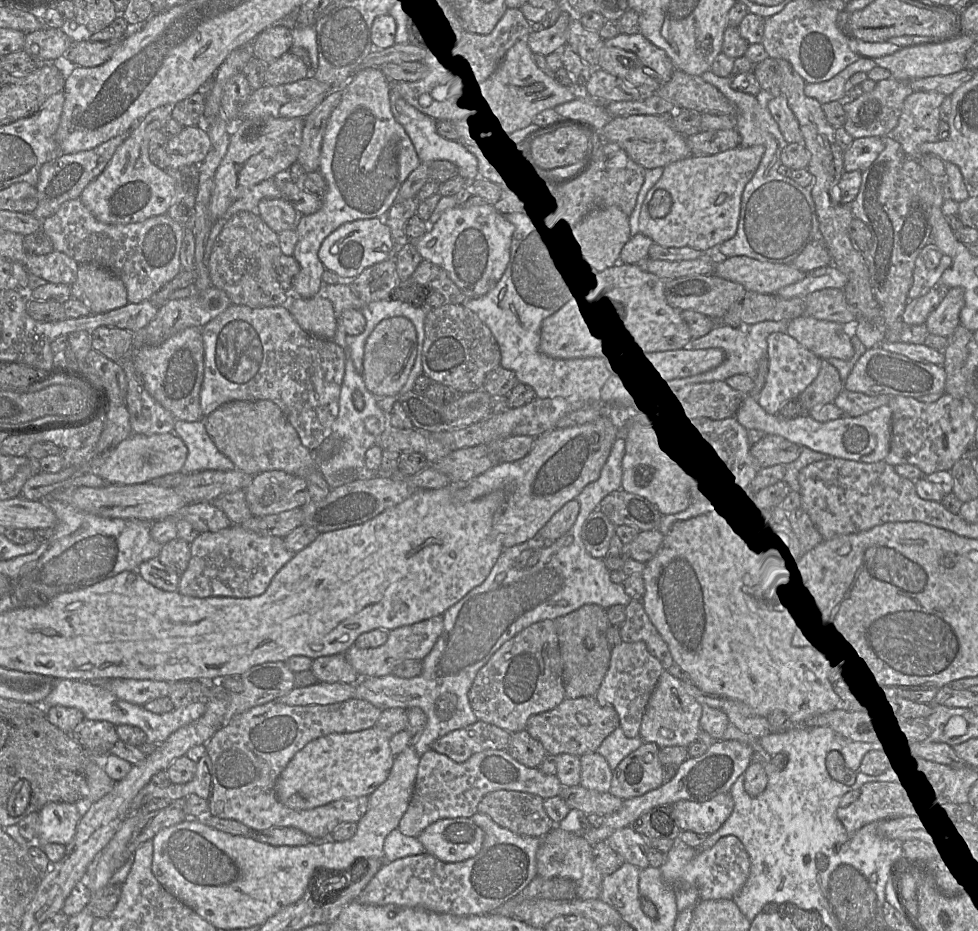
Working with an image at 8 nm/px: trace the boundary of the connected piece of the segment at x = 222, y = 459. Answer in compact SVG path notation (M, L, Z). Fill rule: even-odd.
M203 419L196 422L175 420L173 431L187 447L187 458L182 467L186 474L203 470L230 471L234 463L222 454L207 434Z

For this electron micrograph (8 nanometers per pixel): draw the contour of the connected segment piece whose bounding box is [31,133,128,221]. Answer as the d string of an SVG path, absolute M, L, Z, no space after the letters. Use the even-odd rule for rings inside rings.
M124 133L111 138L90 150L58 155L43 164L36 184L38 204L31 214L43 221L55 214L63 203L79 198L84 188L101 174L117 147L125 140L127 134Z

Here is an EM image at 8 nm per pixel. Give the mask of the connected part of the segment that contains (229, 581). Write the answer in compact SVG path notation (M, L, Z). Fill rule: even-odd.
M240 525L221 529L217 532L203 532L189 544L191 558L187 569L180 575L178 592L183 595L206 597L250 598L261 595L269 585L273 576L294 556L288 550L284 540L277 536L261 536L247 531Z

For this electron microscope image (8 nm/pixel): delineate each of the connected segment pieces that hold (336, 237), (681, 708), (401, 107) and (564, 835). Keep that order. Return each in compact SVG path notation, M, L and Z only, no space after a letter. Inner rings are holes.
M386 215L344 223L328 235L318 251L318 257L325 268L342 278L356 278L364 269L395 256L397 247L390 227L386 224Z
M663 671L648 701L640 726L640 737L644 743L655 743L658 747L689 747L697 741L700 731L702 705L685 689L681 680Z
M390 88L391 111L395 120L404 128L411 139L421 162L431 163L446 160L454 163L459 169L459 175L467 184L472 184L477 178L477 162L470 152L456 141L446 140L437 133L437 121L419 112L407 103L396 89Z
M555 826L542 837L537 851L537 876L542 878L568 878L576 884L576 898L581 900L598 899L602 891L603 875L595 866L592 846L582 833L570 833Z

